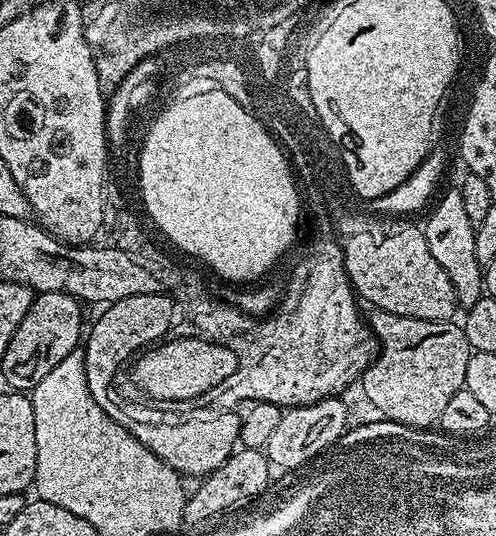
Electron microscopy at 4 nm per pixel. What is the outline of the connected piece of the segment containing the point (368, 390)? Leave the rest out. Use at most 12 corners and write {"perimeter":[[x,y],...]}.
{"perimeter":[[372,311],[378,415],[438,425],[472,349],[451,320]]}

